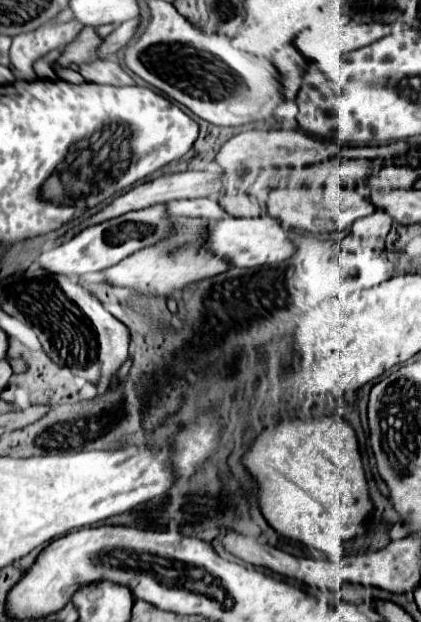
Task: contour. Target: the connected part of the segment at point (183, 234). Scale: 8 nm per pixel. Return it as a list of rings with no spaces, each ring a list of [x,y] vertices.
[[[177,218],[175,220],[177,232],[169,240],[165,240],[163,244],[139,250],[139,252],[127,256],[125,260],[121,260],[119,264],[111,266],[109,270],[105,270],[103,274],[105,274],[107,282],[115,284],[115,286],[123,286],[123,288],[133,288],[141,294],[151,292],[151,294],[169,296],[191,282],[225,272],[229,268],[229,264],[213,254],[203,252],[203,248],[201,248],[205,224],[207,224],[207,220],[201,220],[201,218]]]

